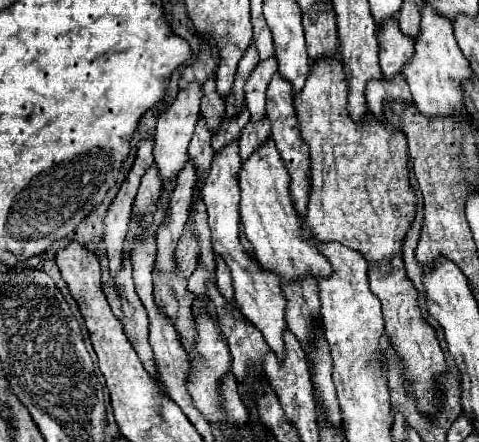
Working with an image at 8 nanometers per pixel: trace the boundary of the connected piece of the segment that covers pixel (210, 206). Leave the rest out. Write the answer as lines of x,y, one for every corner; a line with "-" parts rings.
231,143
231,147
223,147
223,151
215,153
215,159
211,163
209,177
201,189
201,199
207,205
207,215
209,215
209,229
213,233
213,251
221,255
221,259
227,263
233,279
233,289
235,289
235,303
241,309
241,313
263,333
267,345
273,351
283,351
283,327
285,323
285,299
279,289
279,279
273,271
263,269
261,263
257,263
241,245
239,239
239,169
241,169
241,159
239,159
239,147
237,143

